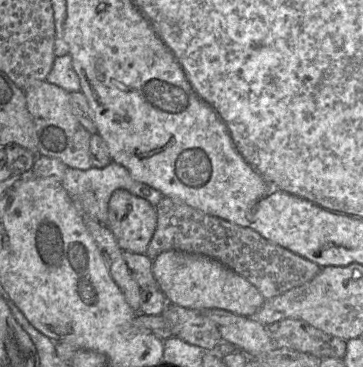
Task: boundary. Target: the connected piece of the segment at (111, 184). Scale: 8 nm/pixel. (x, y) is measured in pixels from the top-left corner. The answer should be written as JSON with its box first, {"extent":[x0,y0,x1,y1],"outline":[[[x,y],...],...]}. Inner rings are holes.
{"extent":[61,161,164,225],"outline":[[[113,161],[104,168],[81,170],[67,167],[61,185],[77,204],[85,191],[92,191],[97,201],[96,220],[102,225],[108,225],[109,200],[117,189],[127,190],[154,207],[164,197],[159,190],[135,180],[125,167]]]}

